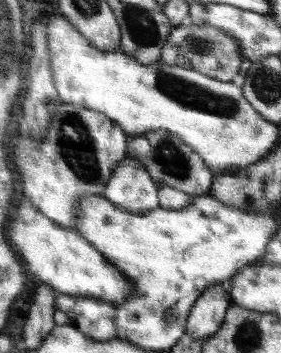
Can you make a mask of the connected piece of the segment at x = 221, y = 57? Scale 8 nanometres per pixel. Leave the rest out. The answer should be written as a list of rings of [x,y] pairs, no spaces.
[[[189,20],[172,27],[170,38],[167,39],[167,42],[163,46],[162,58],[159,59],[164,64],[196,69],[198,72],[206,74],[206,76],[215,77],[215,80],[237,83],[241,83],[243,79],[240,72],[244,72],[244,60],[244,53],[240,51],[240,43],[238,40],[232,39],[232,36],[216,26],[199,25]]]

